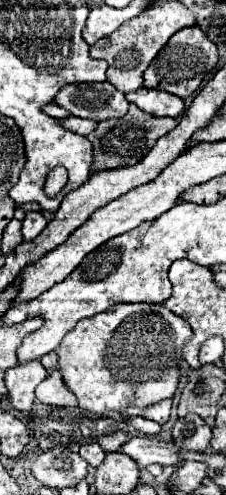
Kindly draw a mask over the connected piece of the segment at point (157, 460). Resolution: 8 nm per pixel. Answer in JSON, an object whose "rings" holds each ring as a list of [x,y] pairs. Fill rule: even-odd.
{"rings":[[[132,436],[128,438],[122,448],[124,454],[128,454],[132,460],[138,462],[138,466],[150,466],[150,464],[162,464],[172,466],[180,456],[178,448],[172,446],[172,442],[162,442],[156,438],[146,436]]]}

